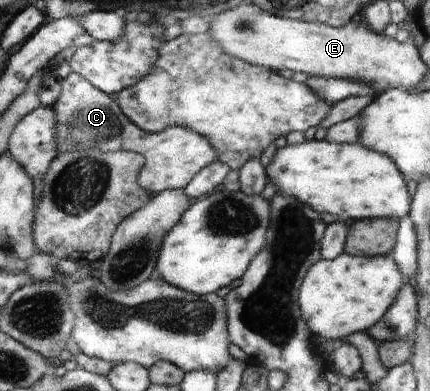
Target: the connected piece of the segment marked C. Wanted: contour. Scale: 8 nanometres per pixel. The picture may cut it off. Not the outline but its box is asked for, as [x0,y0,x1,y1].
[52,72,217,196]

